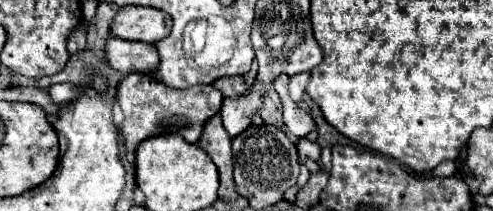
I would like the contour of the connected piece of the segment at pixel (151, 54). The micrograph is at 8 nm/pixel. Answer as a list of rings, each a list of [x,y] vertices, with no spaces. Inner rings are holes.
[[[110,37],[104,45],[104,63],[122,73],[146,73],[158,67],[158,51],[152,43],[136,43]]]

